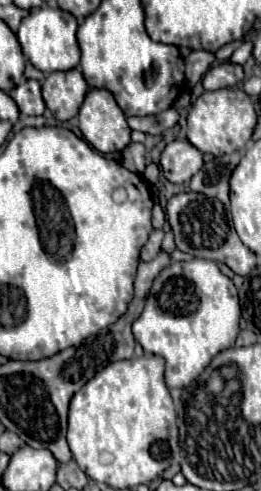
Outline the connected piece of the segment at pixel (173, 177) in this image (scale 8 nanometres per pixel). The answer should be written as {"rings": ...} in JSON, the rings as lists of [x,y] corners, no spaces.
{"rings":[[[175,139],[165,147],[159,165],[169,181],[185,183],[203,167],[203,155],[189,141]]]}

